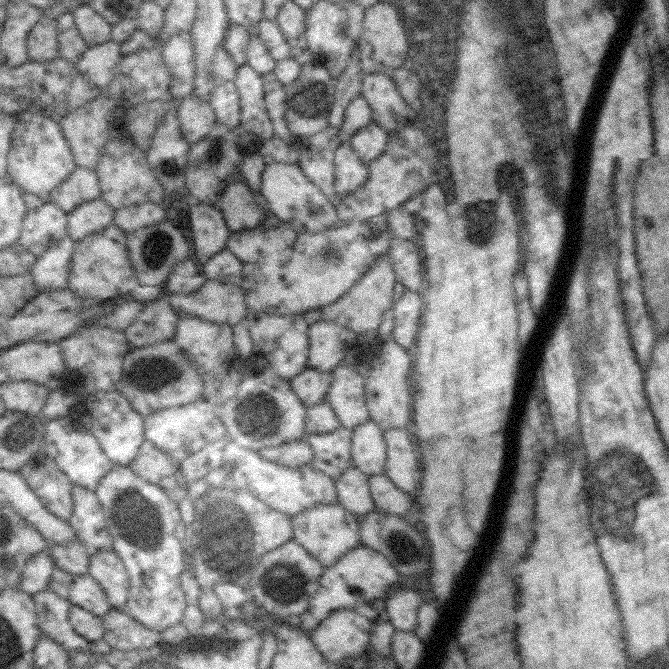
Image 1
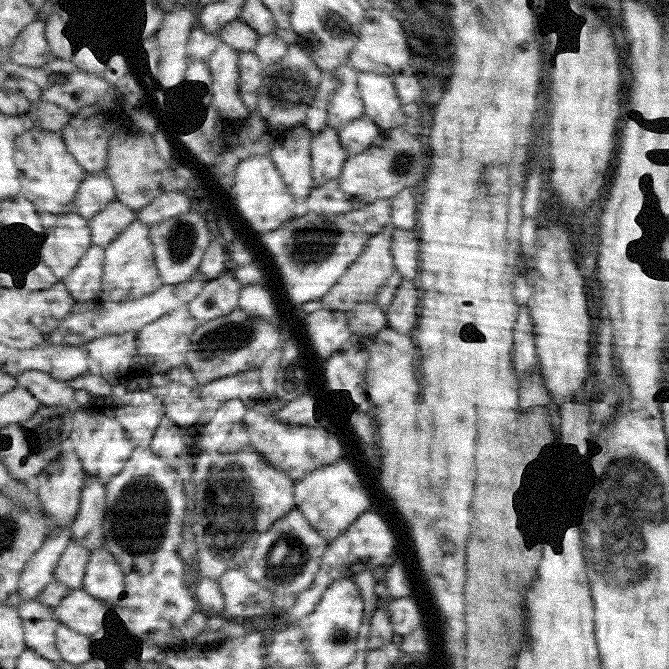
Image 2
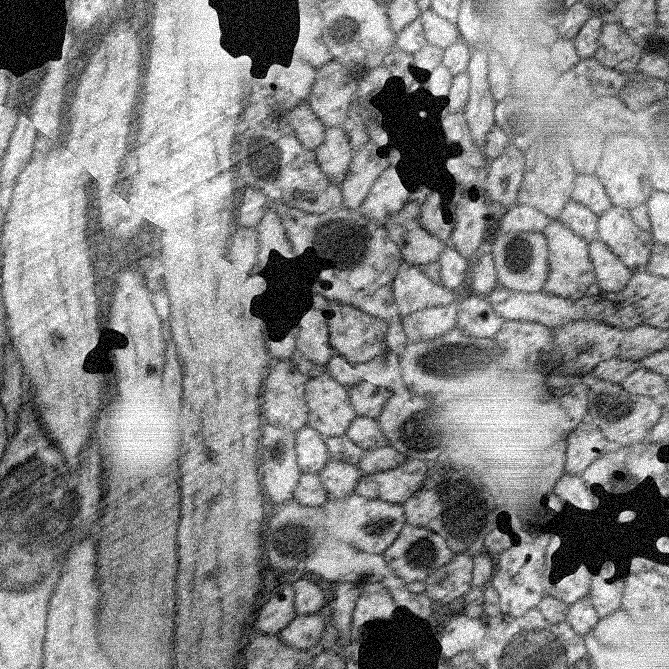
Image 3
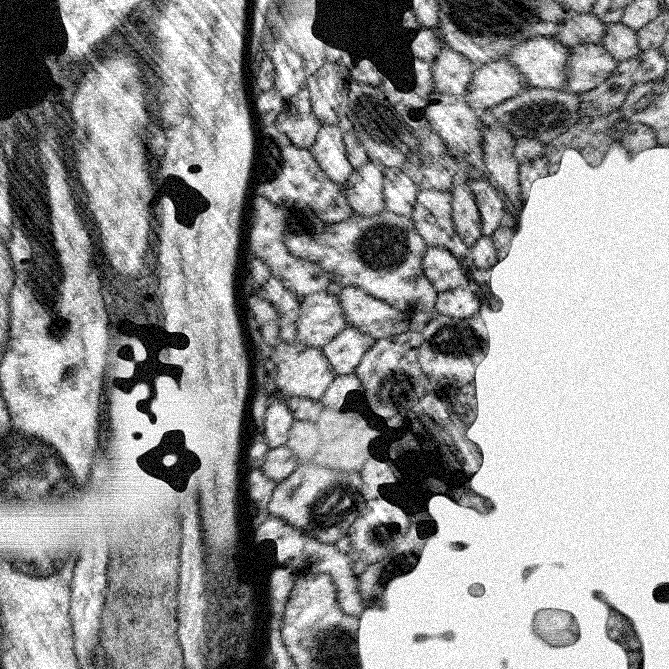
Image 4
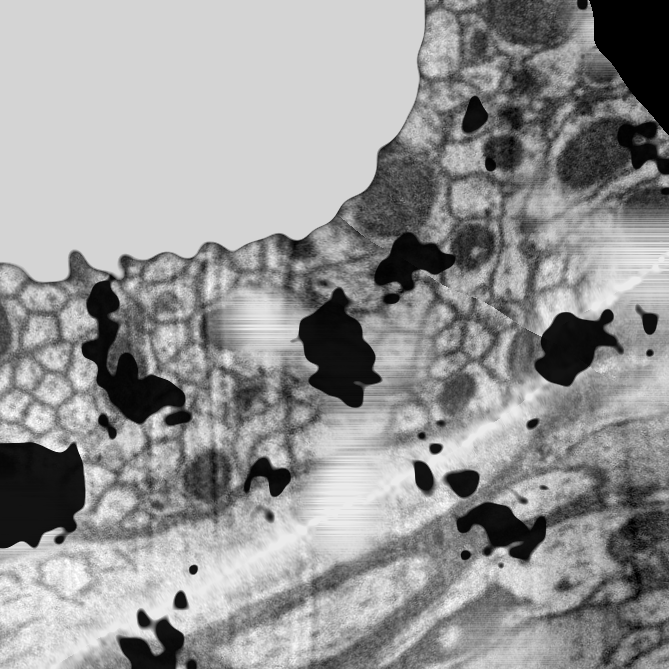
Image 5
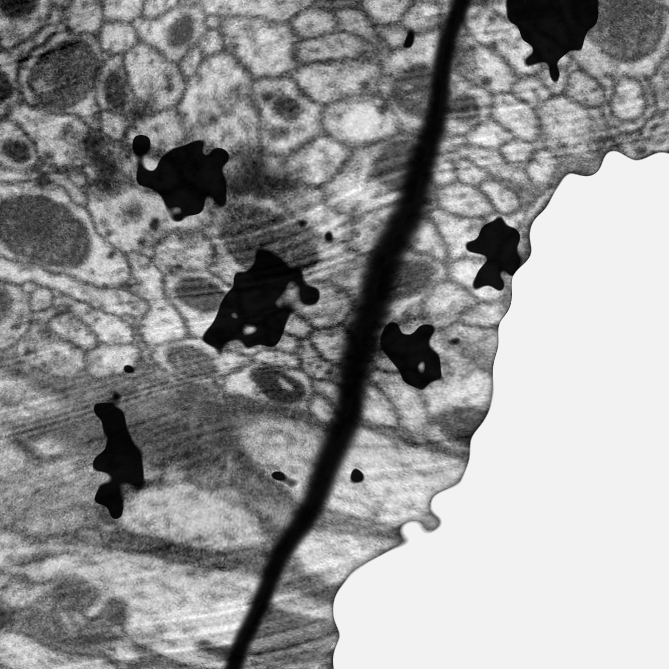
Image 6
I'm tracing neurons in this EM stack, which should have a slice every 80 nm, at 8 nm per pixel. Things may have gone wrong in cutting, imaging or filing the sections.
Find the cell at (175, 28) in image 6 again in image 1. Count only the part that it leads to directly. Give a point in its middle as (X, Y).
(53, 611)

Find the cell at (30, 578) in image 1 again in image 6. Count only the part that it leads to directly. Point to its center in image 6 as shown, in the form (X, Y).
(263, 45)

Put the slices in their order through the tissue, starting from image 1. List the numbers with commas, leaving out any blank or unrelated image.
1, 2, 3, 4, 5, 6

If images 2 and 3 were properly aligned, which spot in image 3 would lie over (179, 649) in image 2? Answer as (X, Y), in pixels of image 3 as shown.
(504, 619)

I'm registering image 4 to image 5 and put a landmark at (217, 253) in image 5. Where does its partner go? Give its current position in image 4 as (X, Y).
(461, 273)

